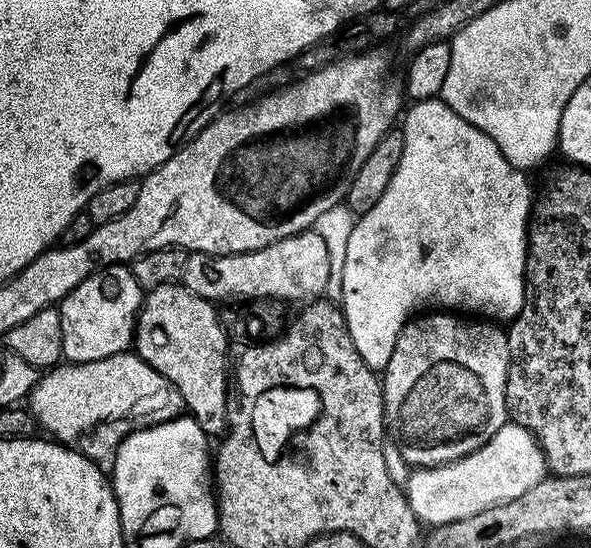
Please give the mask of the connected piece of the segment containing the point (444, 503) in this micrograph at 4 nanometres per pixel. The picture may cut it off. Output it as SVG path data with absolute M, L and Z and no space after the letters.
M507 421L487 444L457 461L413 470L404 486L408 505L418 521L430 527L448 525L480 514L495 504L516 499L543 480L548 473L543 448L531 430Z

